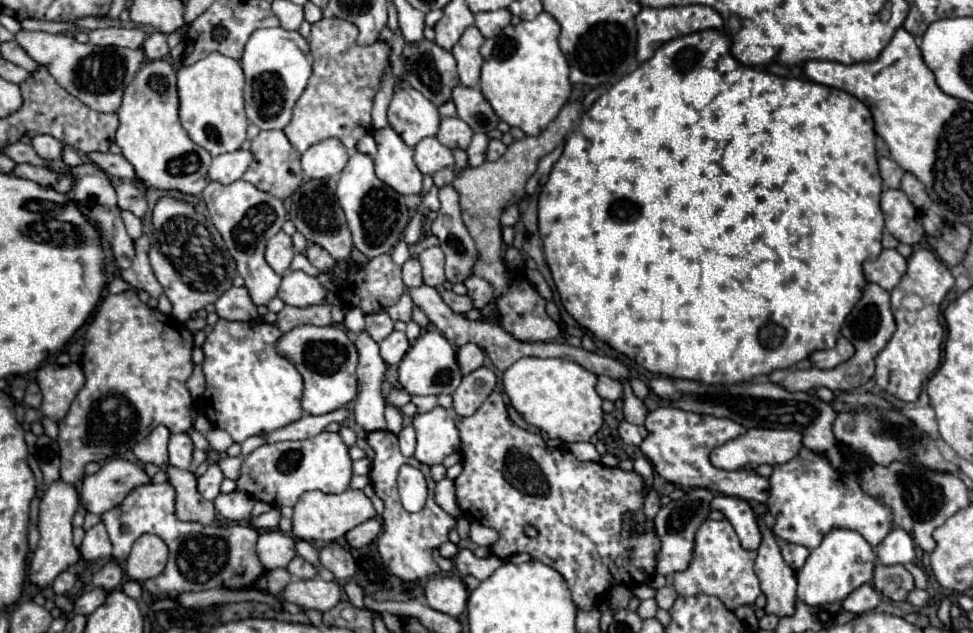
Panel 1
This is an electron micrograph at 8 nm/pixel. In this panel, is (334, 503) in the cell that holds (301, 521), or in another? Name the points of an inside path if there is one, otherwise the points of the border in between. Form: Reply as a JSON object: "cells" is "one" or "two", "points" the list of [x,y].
{"cells":"one","points":[[322,524]]}

